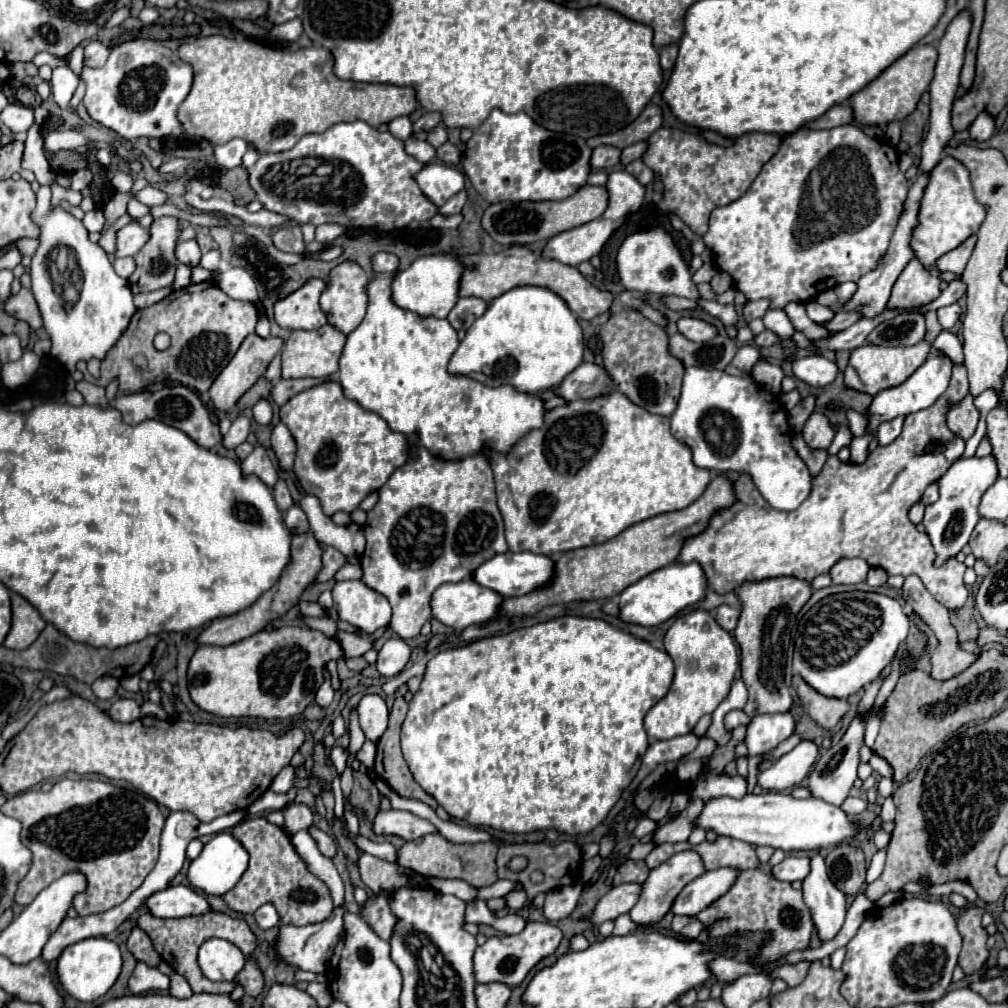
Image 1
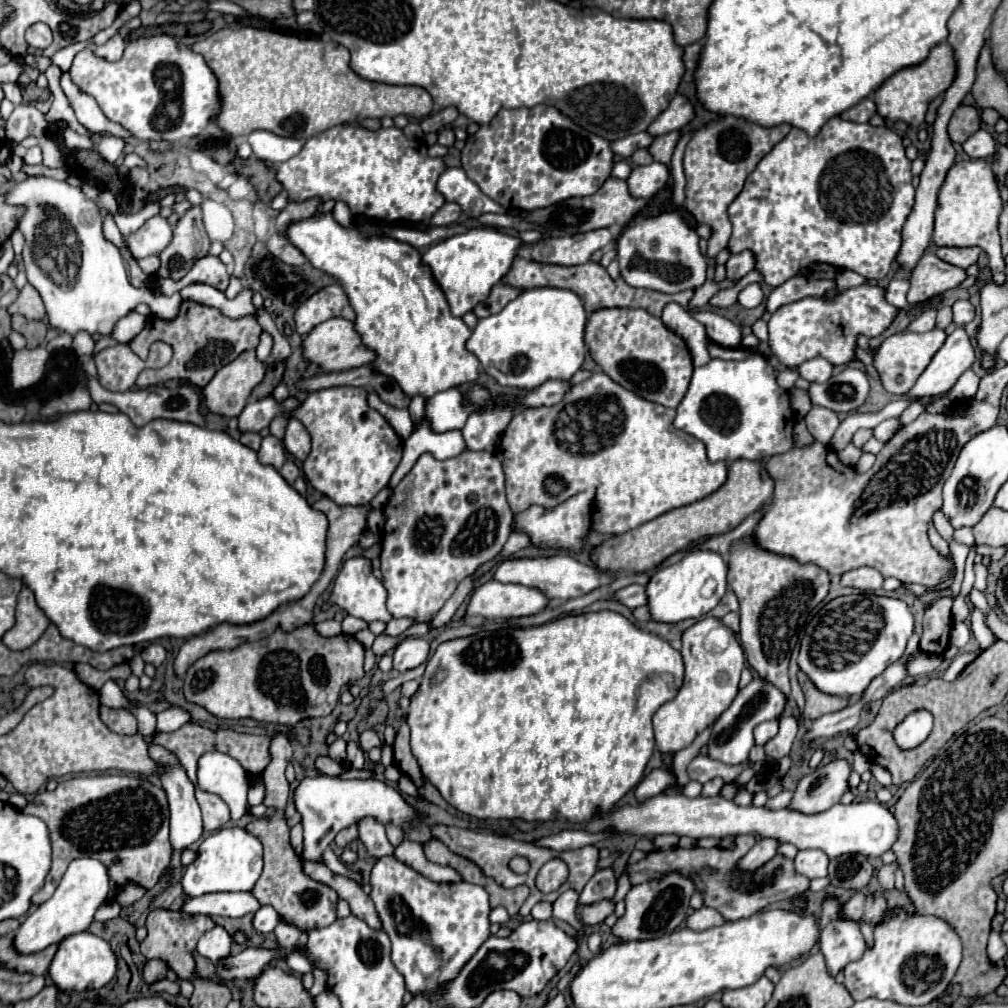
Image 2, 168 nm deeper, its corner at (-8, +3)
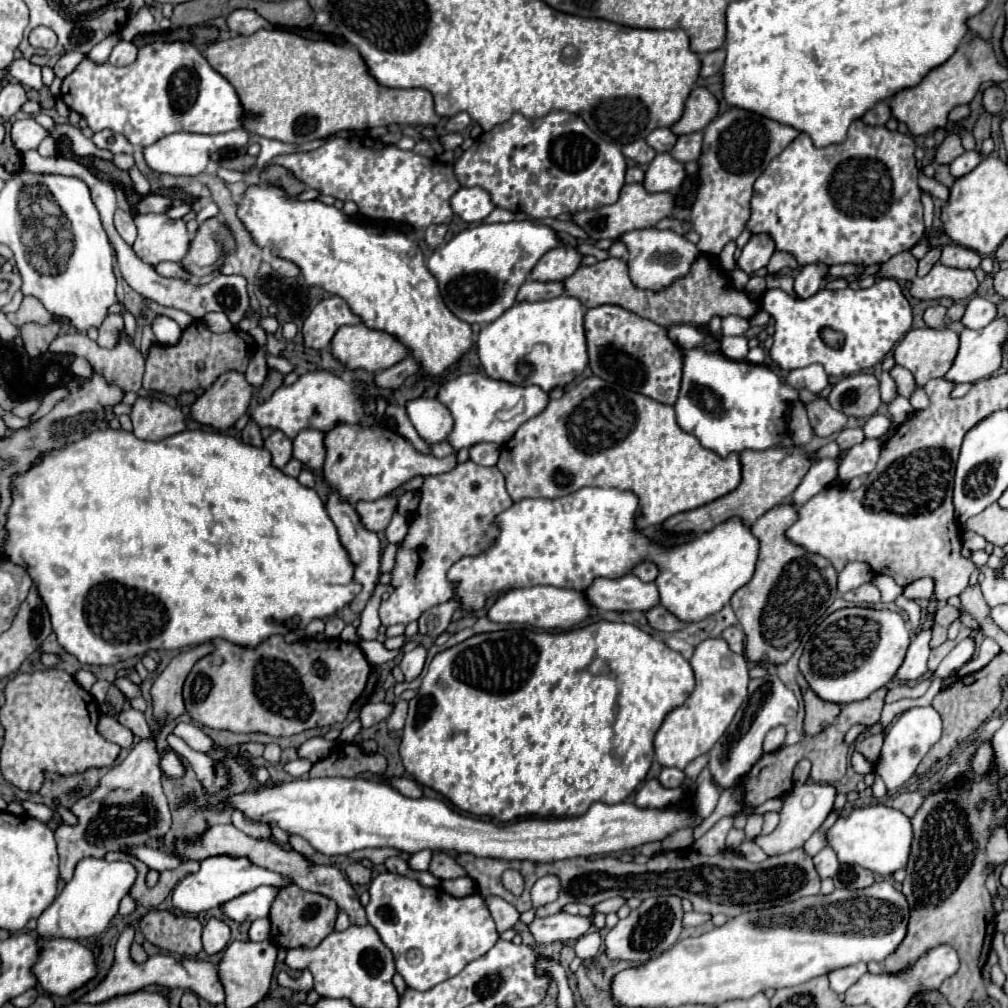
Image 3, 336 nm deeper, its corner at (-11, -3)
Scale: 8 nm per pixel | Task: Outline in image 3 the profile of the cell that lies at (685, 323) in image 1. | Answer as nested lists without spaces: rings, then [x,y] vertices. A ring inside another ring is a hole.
[[[721,337],[721,353],[727,355],[729,359],[743,361],[747,355],[747,337]]]

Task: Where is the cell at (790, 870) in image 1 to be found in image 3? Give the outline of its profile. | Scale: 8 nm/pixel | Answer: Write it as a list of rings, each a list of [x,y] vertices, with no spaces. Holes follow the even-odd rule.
[[[825,847],[823,851],[819,851],[813,857],[813,863],[815,863],[815,869],[817,869],[817,873],[819,873],[821,879],[833,877],[837,873],[837,869],[839,869],[839,861],[837,861],[835,853],[829,847]]]

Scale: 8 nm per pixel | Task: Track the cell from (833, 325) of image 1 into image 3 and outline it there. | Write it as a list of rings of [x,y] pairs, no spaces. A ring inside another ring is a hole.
[[[935,247],[933,251],[929,251],[921,261],[919,261],[919,269],[917,269],[917,275],[922,277],[925,276],[925,273],[933,267],[933,263],[939,259],[939,255],[941,255],[941,249],[939,247]]]

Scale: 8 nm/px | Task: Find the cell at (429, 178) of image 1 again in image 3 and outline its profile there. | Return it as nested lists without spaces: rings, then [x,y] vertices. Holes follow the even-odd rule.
[[[461,187],[453,193],[451,207],[467,223],[481,223],[495,209],[489,193],[481,187]]]

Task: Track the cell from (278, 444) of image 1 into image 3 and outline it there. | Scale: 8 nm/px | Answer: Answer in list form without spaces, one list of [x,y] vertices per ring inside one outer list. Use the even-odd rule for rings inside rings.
[[[303,429],[293,439],[293,457],[301,461],[307,469],[319,471],[325,461],[325,447],[323,447],[323,433],[317,429]]]

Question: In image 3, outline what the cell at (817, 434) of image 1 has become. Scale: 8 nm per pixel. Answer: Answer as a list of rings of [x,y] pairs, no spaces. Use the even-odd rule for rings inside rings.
[[[807,389],[799,391],[799,399],[807,403],[809,423],[817,437],[831,437],[845,427],[847,417],[841,411],[835,411],[825,399],[815,399],[815,395]]]

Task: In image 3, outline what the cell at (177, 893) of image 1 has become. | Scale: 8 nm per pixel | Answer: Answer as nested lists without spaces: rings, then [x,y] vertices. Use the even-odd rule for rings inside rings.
[[[257,887],[255,891],[243,893],[227,903],[221,905],[221,911],[225,913],[225,917],[233,919],[235,923],[243,923],[243,921],[255,921],[261,917],[269,915],[269,907],[271,901],[275,899],[277,889],[275,887]]]

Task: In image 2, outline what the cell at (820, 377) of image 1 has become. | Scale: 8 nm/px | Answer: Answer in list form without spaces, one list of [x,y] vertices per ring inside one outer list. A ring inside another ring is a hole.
[[[814,357],[814,359],[808,359],[806,363],[802,363],[802,365],[798,367],[798,373],[800,373],[800,377],[804,377],[808,383],[824,383],[824,381],[830,379],[832,369],[834,369],[834,367],[832,367],[826,359]]]

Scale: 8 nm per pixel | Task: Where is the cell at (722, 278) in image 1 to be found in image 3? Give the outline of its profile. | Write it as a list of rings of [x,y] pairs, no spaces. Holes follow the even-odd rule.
[[[753,235],[753,237],[749,239],[749,243],[743,247],[741,257],[739,257],[739,261],[737,261],[737,267],[739,267],[741,271],[745,271],[747,275],[751,275],[753,271],[763,269],[763,267],[769,263],[769,259],[771,259],[773,253],[775,253],[775,249],[773,249],[771,237]]]

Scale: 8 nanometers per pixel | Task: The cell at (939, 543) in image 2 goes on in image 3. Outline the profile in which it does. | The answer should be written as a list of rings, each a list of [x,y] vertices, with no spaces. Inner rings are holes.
[[[927,579],[927,581],[913,581],[905,587],[903,595],[907,599],[931,599],[933,595],[933,587],[935,587],[935,581],[933,579]]]

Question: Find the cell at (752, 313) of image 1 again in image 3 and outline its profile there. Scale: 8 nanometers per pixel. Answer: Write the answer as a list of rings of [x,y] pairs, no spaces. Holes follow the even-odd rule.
[[[805,265],[795,275],[795,293],[799,299],[809,299],[825,283],[827,265]]]

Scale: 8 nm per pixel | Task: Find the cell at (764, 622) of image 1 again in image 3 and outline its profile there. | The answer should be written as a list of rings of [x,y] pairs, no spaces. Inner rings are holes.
[[[783,503],[751,525],[753,537],[759,539],[759,557],[753,579],[737,589],[731,607],[745,633],[745,657],[751,663],[767,661],[769,665],[787,663],[801,643],[801,635],[809,631],[815,619],[837,597],[837,571],[825,557],[809,553],[793,545],[785,537],[785,529],[797,519],[797,509]]]

